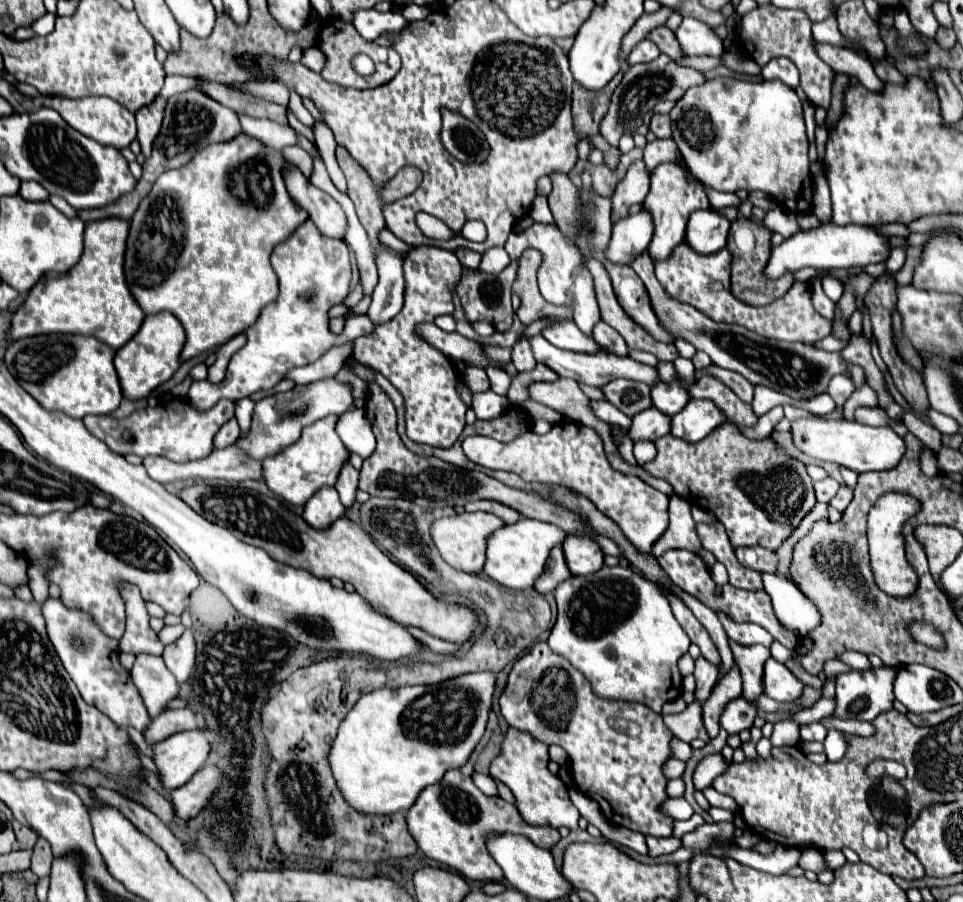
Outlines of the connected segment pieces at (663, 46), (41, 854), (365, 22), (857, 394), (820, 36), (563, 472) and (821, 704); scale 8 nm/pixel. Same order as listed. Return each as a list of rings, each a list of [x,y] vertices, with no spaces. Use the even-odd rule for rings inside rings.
[[[657,26],[655,30],[651,30],[651,32],[647,34],[647,38],[653,40],[653,42],[659,46],[659,50],[665,52],[665,54],[669,54],[673,60],[685,58],[685,52],[683,52],[681,44],[677,42],[675,32],[669,30],[667,26]]]
[[[39,838],[37,844],[35,844],[35,848],[33,848],[31,870],[33,870],[39,878],[45,878],[45,876],[49,876],[51,862],[53,862],[53,854],[51,854],[51,846],[49,846],[49,842],[45,842],[43,838]]]
[[[373,8],[369,10],[359,10],[355,14],[353,26],[357,28],[357,32],[365,38],[365,40],[375,40],[381,36],[381,32],[393,30],[395,28],[395,16],[399,16],[399,26],[405,26],[405,18],[399,12],[377,12]]]
[[[865,384],[861,390],[855,390],[851,394],[851,398],[845,402],[845,418],[847,420],[853,420],[853,412],[857,406],[875,406],[877,404],[877,396],[875,392]]]
[[[835,16],[827,18],[825,22],[819,22],[819,24],[813,24],[813,38],[821,44],[833,44],[833,46],[849,46],[839,30],[831,30],[831,24],[835,24]]]
[[[559,422],[545,436],[535,432],[521,434],[513,442],[501,444],[493,442],[487,436],[467,436],[463,440],[463,452],[469,460],[479,466],[493,470],[509,470],[519,474],[525,482],[543,482],[543,484],[559,484],[567,486],[579,494],[585,494],[595,506],[607,514],[611,520],[619,524],[623,534],[637,544],[641,552],[651,552],[651,544],[665,532],[667,528],[667,504],[669,498],[647,486],[635,476],[625,476],[613,470],[605,458],[603,442],[593,428],[579,422]],[[573,424],[573,426],[571,426]],[[497,450],[497,458],[495,458]]]
[[[821,698],[812,708],[799,711],[795,715],[790,715],[788,718],[799,722],[801,725],[818,722],[821,718],[832,714],[835,706],[834,699]]]

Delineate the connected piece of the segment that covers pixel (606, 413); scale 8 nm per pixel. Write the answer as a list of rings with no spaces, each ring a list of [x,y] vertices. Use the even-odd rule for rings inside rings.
[[[591,400],[591,402],[589,402],[589,408],[591,408],[593,414],[595,414],[599,420],[603,420],[603,422],[617,424],[617,426],[621,426],[623,430],[627,430],[627,428],[631,426],[629,416],[621,414],[621,412],[619,412],[617,408],[613,408],[607,400]]]

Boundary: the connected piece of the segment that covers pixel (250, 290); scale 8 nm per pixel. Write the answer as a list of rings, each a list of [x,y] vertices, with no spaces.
[[[239,134],[233,142],[207,146],[189,166],[163,172],[153,190],[141,200],[127,238],[125,280],[147,316],[171,312],[183,324],[185,344],[181,362],[241,334],[277,298],[277,276],[269,264],[269,254],[307,220],[305,210],[291,200],[285,188],[281,176],[283,162],[281,152]]]

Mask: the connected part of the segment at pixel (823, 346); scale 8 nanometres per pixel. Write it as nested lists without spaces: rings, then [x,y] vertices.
[[[827,336],[827,338],[819,340],[819,342],[815,342],[813,346],[815,346],[815,348],[819,348],[819,350],[835,350],[835,352],[839,352],[845,344],[847,344],[847,342],[837,342],[837,338]]]

